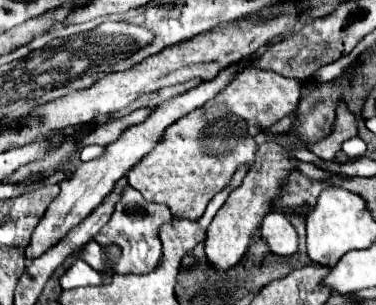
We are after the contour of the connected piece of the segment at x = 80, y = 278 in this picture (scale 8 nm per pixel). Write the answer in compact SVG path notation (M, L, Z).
M77 259L67 269L67 273L59 279L59 285L63 289L75 289L75 287L83 287L83 285L101 285L101 281L103 281L103 273L97 273L85 261Z

